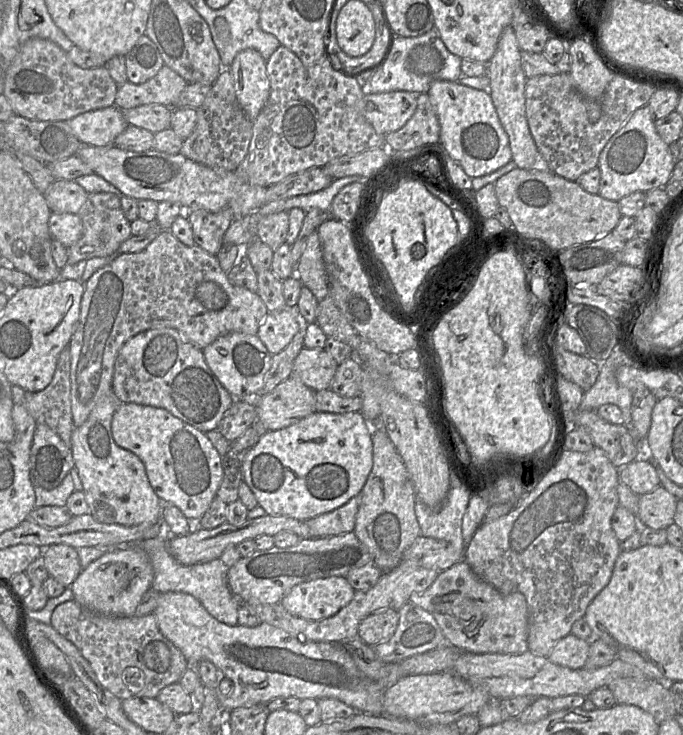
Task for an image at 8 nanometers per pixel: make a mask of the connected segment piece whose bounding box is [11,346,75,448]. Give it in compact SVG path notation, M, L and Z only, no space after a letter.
M67 346L61 351L53 379L46 388L38 392L30 392L14 385L11 388L13 403L25 407L37 424L45 424L50 427L69 448L72 446L71 435L75 427L71 412L70 367L71 356Z

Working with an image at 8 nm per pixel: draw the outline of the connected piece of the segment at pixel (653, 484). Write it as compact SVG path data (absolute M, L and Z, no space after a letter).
M636 459L619 469L619 479L638 496L660 486L656 468L647 459Z

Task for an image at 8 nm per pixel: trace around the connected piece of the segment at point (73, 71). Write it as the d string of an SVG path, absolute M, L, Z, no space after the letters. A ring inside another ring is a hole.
M34 37L21 45L8 68L3 94L16 115L35 121L68 121L85 112L115 105L118 86L105 66L80 68L57 44Z

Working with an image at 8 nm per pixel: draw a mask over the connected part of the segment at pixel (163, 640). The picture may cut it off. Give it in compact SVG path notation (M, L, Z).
M73 599L54 609L50 624L77 647L89 662L99 682L121 700L133 697L156 698L164 687L179 682L189 667L183 653L160 632L153 613L140 617L105 616L82 607Z

